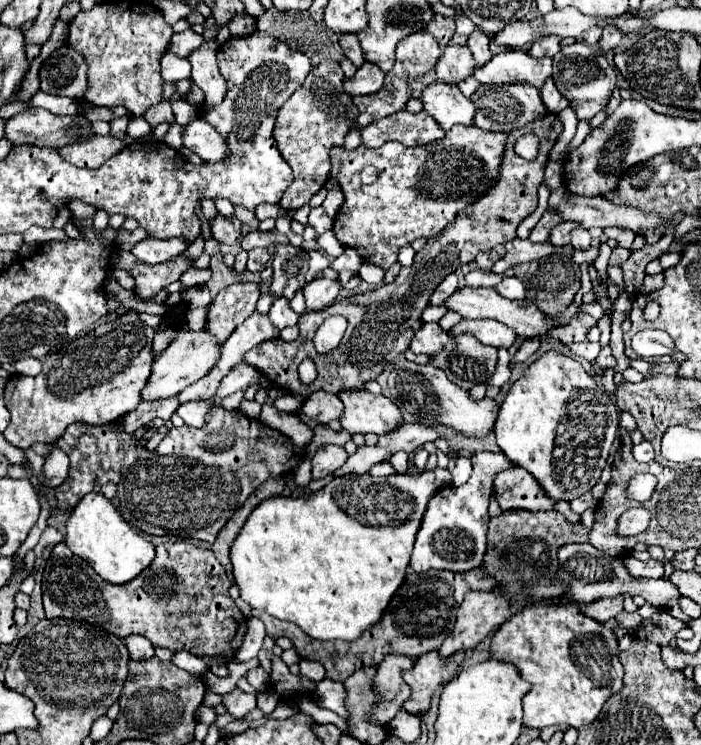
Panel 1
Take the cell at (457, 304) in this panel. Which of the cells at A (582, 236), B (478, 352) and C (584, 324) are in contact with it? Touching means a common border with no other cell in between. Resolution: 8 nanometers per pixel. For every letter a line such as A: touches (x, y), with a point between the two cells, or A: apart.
A: apart
B: apart
C: touches (555, 327)

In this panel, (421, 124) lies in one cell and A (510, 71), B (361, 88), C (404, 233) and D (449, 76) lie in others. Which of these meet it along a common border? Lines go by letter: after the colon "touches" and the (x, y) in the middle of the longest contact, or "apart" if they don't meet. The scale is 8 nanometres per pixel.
A: apart
B: apart
C: touches (404, 145)
D: apart

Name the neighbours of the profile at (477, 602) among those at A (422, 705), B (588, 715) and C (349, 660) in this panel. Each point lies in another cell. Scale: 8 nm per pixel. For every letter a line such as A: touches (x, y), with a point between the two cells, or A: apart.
A: touches (442, 657)
B: touches (504, 622)
C: touches (457, 609)

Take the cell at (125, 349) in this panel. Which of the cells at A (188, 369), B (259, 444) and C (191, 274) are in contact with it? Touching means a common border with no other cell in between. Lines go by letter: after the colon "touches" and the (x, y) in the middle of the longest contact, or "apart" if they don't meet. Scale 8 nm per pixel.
A: touches (148, 378)
B: touches (85, 422)
C: apart

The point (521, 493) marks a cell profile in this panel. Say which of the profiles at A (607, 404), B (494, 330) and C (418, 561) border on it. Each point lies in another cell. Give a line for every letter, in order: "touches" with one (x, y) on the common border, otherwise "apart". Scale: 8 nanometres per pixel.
A: touches (537, 482)
B: apart
C: touches (497, 473)

